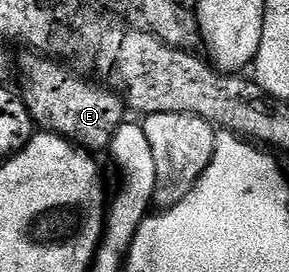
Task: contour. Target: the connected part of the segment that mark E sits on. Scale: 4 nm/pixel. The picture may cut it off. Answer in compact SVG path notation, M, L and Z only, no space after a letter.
M26 53L22 59L22 87L20 94L26 100L26 108L39 128L49 128L53 134L69 139L71 143L90 153L98 153L101 149L109 148L116 129L124 122L124 99L121 94L115 93L81 74L75 73L69 66L61 67L61 62L50 57L39 57L34 53Z

